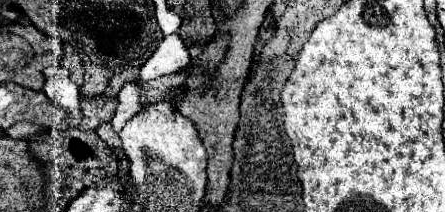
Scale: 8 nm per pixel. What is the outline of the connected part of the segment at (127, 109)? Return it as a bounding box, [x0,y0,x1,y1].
[111,83,141,133]

